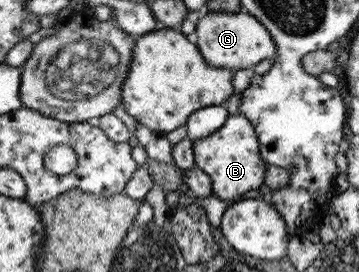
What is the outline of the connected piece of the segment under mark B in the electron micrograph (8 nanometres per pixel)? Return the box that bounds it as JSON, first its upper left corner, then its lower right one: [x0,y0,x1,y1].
[192,115,267,205]

